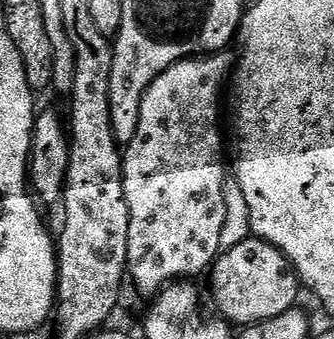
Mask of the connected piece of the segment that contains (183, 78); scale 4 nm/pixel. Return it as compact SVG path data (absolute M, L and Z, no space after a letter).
M215 53L212 55L200 55L189 59L181 59L173 63L142 95L140 101L140 125L136 125L136 137L132 137L130 143L125 144L122 157L122 176L124 177L124 197L128 201L128 257L126 258L126 270L129 282L134 282L134 287L142 295L157 296L166 290L175 281L190 281L201 271L209 272L213 268L220 252L220 232L223 230L225 219L224 183L228 176L228 163L222 160L222 127L218 124L218 102L222 99L222 86L227 86L232 72L236 66L235 56L230 53Z

